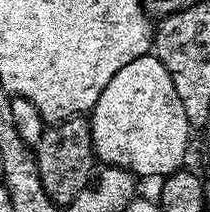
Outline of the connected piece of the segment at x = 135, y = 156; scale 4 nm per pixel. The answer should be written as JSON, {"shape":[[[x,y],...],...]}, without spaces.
{"shape":[[[154,55],[138,57],[133,63],[125,63],[113,79],[101,91],[95,108],[89,114],[89,135],[93,139],[95,156],[104,166],[127,169],[136,178],[156,177],[162,179],[170,173],[176,173],[187,157],[187,144],[191,141],[193,127],[185,115],[185,106],[177,96],[177,87],[173,87],[173,79],[169,71]]]}

